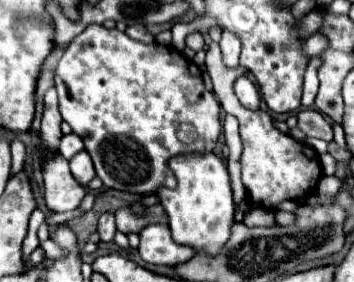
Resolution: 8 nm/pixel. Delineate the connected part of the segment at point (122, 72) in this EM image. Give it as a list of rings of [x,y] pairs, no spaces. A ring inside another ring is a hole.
[[[103,25],[87,27],[81,35],[77,35],[69,43],[69,47],[63,53],[63,57],[61,57],[59,65],[57,65],[57,71],[55,71],[55,89],[59,93],[59,109],[61,109],[63,121],[67,121],[71,125],[73,133],[83,139],[85,151],[89,153],[89,157],[91,157],[91,161],[95,165],[97,177],[103,181],[105,187],[111,187],[111,189],[151,195],[151,193],[157,193],[161,187],[171,187],[173,185],[173,173],[167,167],[169,159],[173,159],[177,155],[187,155],[187,153],[211,153],[215,149],[219,133],[221,133],[221,121],[219,121],[221,107],[219,107],[215,95],[205,89],[203,77],[201,77],[201,69],[193,61],[189,61],[183,53],[177,53],[171,45],[159,45],[159,43],[145,45],[145,43],[139,43],[139,41],[127,37],[125,33],[121,33],[117,29],[105,29]]]

